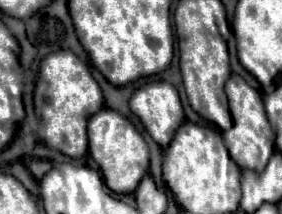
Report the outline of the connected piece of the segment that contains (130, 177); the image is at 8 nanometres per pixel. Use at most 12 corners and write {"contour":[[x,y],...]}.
{"contour":[[125,116],[89,118],[89,154],[105,184],[131,194],[149,148]]}

